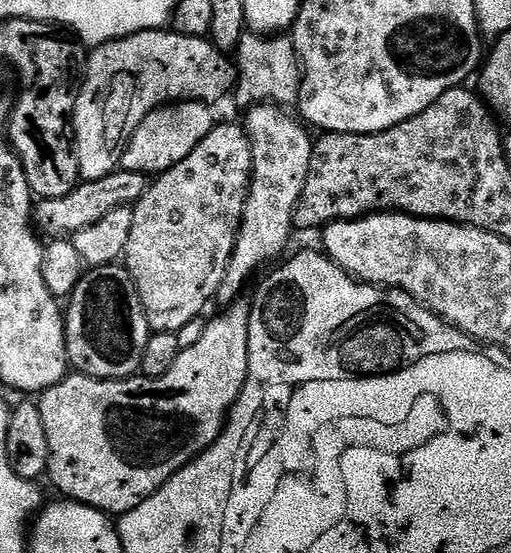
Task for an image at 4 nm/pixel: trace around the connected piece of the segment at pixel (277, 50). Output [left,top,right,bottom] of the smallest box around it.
[235,33,303,105]

